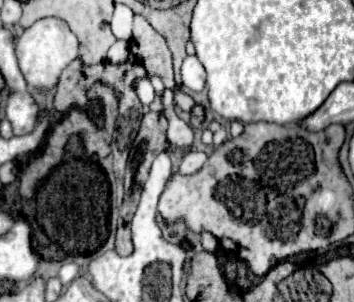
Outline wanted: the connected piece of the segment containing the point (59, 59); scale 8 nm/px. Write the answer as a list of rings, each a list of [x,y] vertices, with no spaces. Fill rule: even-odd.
[[[54,17],[40,19],[18,37],[16,57],[18,57],[20,71],[24,73],[30,87],[52,91],[58,83],[60,73],[78,57],[78,39],[64,21],[54,19]]]

